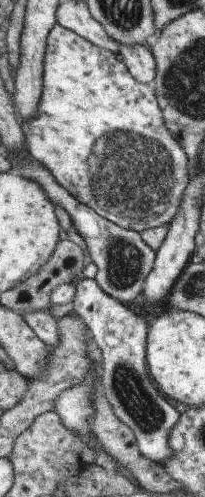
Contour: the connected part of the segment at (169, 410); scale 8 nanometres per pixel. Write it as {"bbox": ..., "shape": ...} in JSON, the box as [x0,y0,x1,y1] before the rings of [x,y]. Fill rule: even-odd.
{"bbox":[73,278,182,463],"shape":[[[84,278],[77,284],[73,303],[73,310],[84,318],[92,338],[102,350],[102,387],[115,414],[135,431],[138,447],[145,456],[158,463],[167,463],[174,456],[170,434],[181,420],[182,414],[169,404],[169,400],[153,384],[147,360],[150,319],[133,305],[119,302],[107,294],[95,278]]]}

